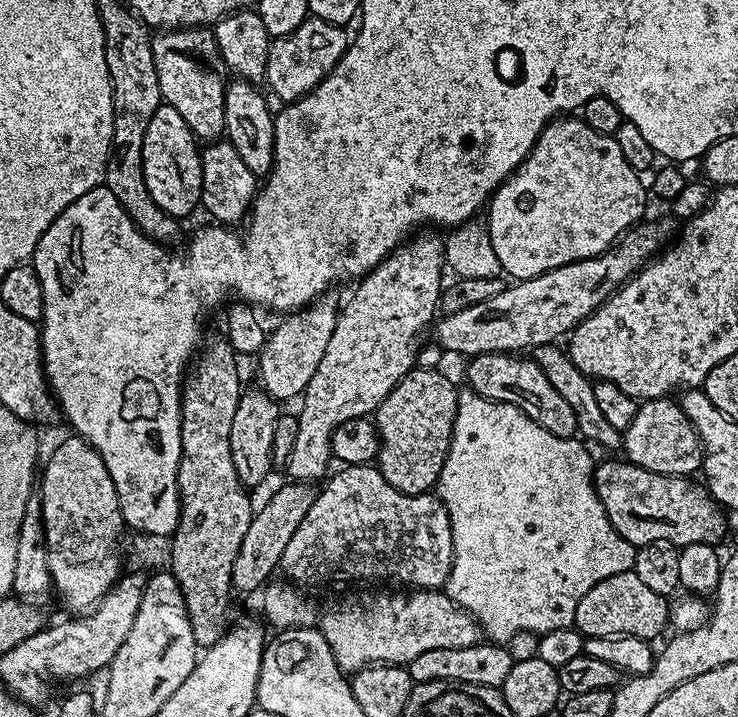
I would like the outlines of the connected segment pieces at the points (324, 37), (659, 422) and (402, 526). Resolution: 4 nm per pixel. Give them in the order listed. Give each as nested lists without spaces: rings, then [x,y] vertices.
[[[309,15],[298,26],[296,32],[288,36],[277,36],[268,45],[268,61],[264,71],[264,80],[269,84],[271,95],[286,102],[301,100],[313,92],[334,70],[350,43],[350,36],[341,25],[331,24],[322,18]]]
[[[672,398],[646,400],[639,405],[633,421],[622,432],[622,452],[629,464],[667,476],[691,477],[701,471],[704,463],[700,439],[679,403]]]
[[[348,464],[341,472],[334,472],[327,477],[328,485],[317,491],[314,506],[306,510],[306,518],[302,518],[286,550],[282,550],[279,571],[305,589],[323,584],[360,584],[363,580],[368,586],[375,585],[375,580],[393,580],[393,585],[409,584],[412,590],[443,589],[452,569],[454,546],[450,518],[442,501],[432,494],[411,496],[394,490],[382,478],[379,467],[372,464]]]

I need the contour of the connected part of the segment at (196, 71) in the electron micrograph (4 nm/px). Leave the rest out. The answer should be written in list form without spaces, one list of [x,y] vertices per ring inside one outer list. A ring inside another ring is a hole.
[[[208,26],[157,31],[152,38],[152,53],[154,54],[154,70],[158,70],[161,101],[174,110],[178,110],[178,114],[182,114],[186,126],[190,126],[197,141],[215,142],[221,139],[225,135],[224,123],[226,122],[226,114],[224,113],[226,69],[224,60],[220,57],[215,31]]]

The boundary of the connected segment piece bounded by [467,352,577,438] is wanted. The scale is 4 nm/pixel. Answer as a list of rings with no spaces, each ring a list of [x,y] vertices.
[[[487,352],[481,356],[471,357],[468,364],[468,384],[471,391],[476,392],[482,398],[502,402],[522,410],[538,426],[542,426],[550,434],[572,438],[577,435],[576,419],[574,410],[566,403],[566,398],[550,386],[550,378],[542,374],[542,370],[537,366],[535,359],[528,358],[520,354],[505,354],[503,352]]]

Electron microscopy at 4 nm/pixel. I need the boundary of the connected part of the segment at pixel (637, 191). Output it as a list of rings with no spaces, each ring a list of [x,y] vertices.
[[[572,114],[548,121],[548,124],[542,130],[542,134],[534,142],[530,154],[508,175],[507,180],[496,189],[495,194],[491,196],[490,203],[486,208],[486,213],[488,212],[486,229],[490,242],[493,243],[494,252],[501,262],[503,271],[507,273],[508,276],[509,274],[512,275],[511,279],[513,281],[529,280],[538,274],[546,274],[558,266],[566,266],[570,262],[578,262],[586,258],[601,256],[603,252],[608,251],[629,228],[633,227],[633,225],[643,217],[640,215],[644,212],[644,192],[646,196],[646,184],[645,181],[643,184],[640,180],[643,180],[641,173],[633,170],[630,162],[626,162],[626,158],[622,155],[622,149],[618,147],[615,136],[603,136],[602,134],[598,134],[598,130],[590,130],[590,126],[586,126],[584,120]]]

